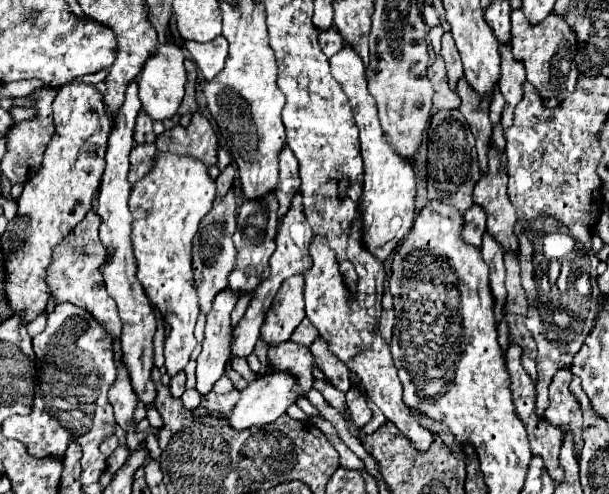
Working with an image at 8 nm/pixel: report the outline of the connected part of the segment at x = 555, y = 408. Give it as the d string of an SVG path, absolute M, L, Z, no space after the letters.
M558 370L550 384L550 406L546 410L546 422L560 428L562 432L572 432L574 436L574 454L578 458L582 450L582 410L574 394L568 390L572 380L570 370Z

